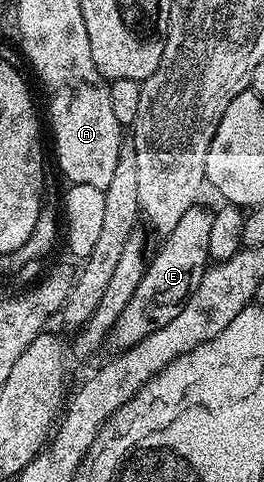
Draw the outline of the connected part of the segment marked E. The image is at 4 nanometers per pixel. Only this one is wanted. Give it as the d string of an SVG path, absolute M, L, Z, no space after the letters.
M197 202L182 214L178 226L170 230L168 236L159 241L160 249L148 262L142 282L138 282L138 290L134 290L134 298L126 302L126 308L114 322L110 340L117 344L117 349L123 350L142 342L154 330L162 330L166 322L174 322L178 314L182 314L182 306L198 290L198 282L202 282L204 271L210 267L208 247L210 246L210 229L214 227L213 209L203 208L203 203Z

